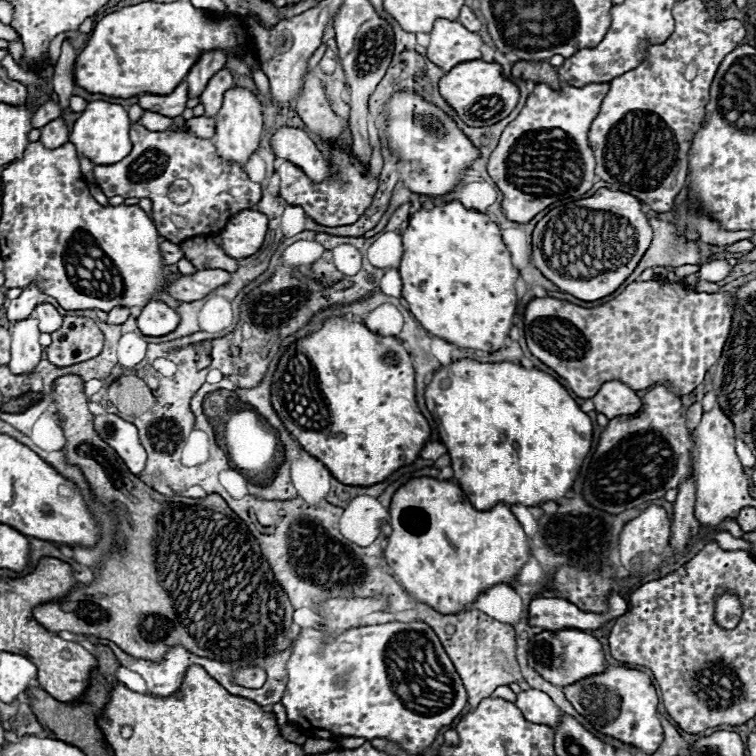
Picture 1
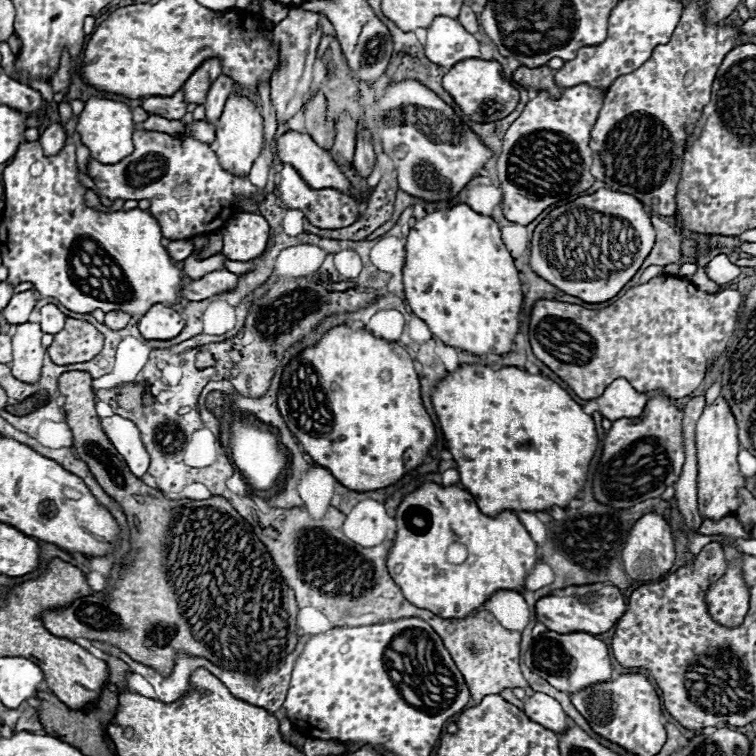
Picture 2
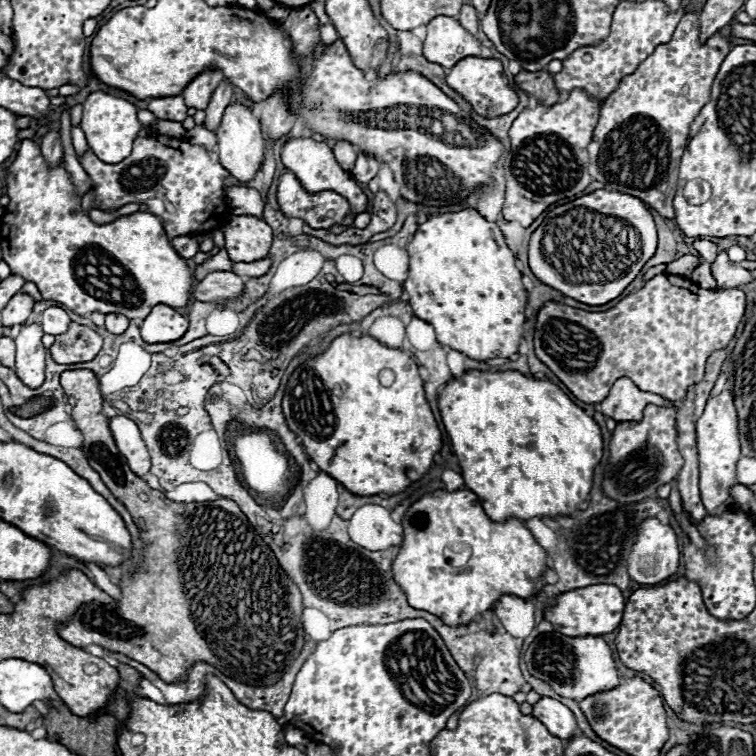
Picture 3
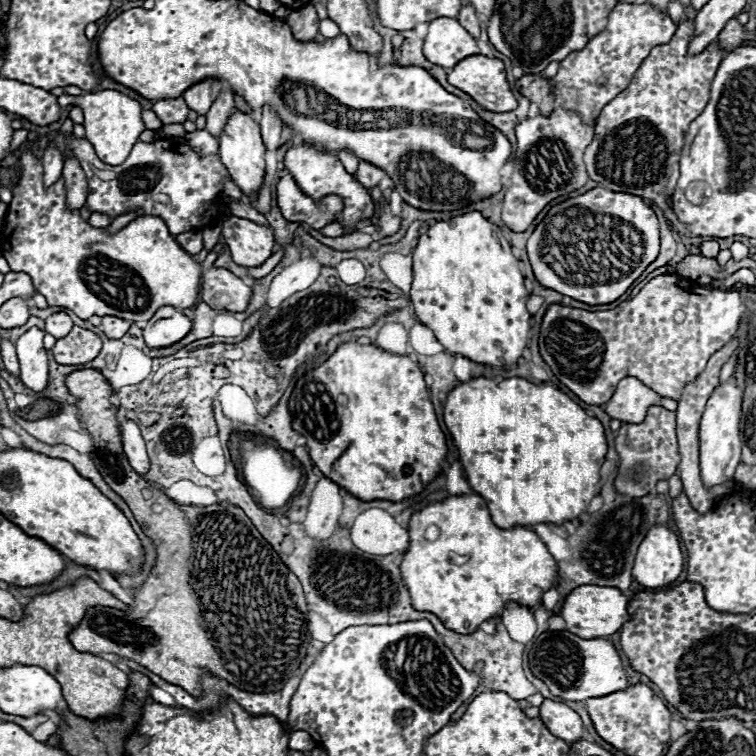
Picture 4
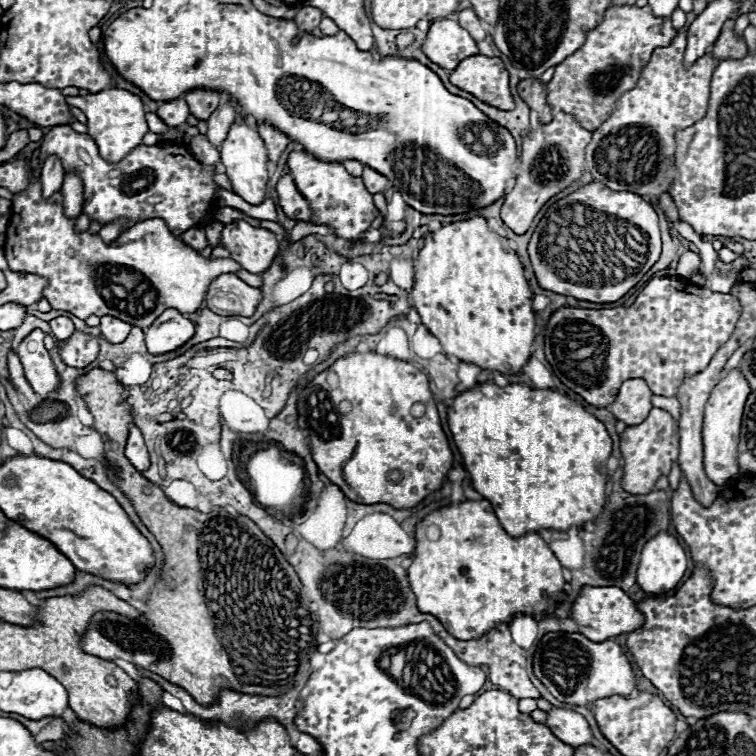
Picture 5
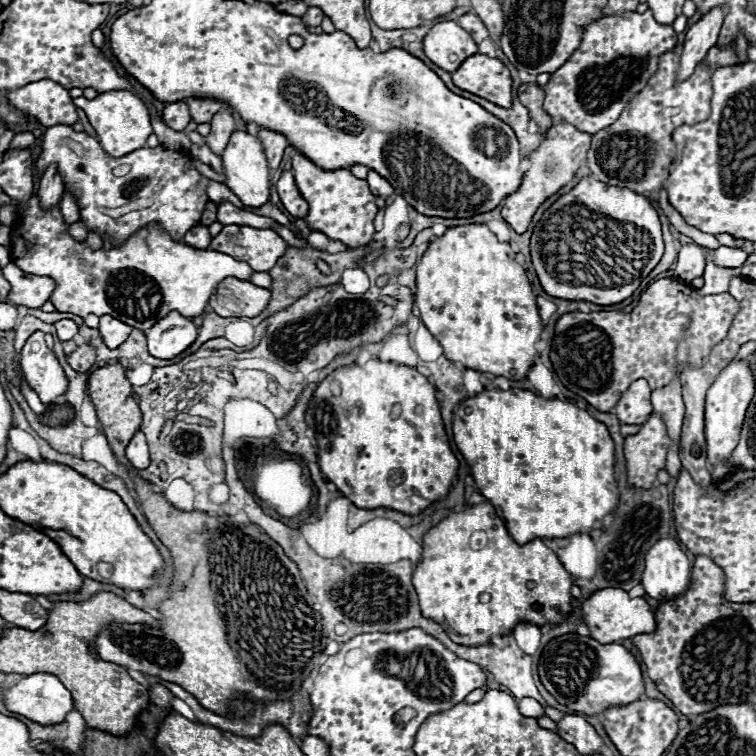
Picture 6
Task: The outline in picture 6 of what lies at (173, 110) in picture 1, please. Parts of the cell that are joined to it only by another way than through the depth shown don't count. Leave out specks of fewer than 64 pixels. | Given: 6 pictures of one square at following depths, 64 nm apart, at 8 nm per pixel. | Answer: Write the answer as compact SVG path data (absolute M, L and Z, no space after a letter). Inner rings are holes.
M174 102L174 104L168 104L162 112L162 120L166 126L170 126L172 130L176 132L182 132L188 122L190 122L190 112L188 112L188 106L186 102Z

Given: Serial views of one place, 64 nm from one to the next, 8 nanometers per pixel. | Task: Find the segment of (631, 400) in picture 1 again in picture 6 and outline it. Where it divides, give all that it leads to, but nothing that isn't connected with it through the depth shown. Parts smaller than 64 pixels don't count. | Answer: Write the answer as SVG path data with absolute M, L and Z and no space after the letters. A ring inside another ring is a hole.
M644 378L632 382L632 386L622 394L612 414L616 414L622 424L644 424L652 414L650 394L652 388Z

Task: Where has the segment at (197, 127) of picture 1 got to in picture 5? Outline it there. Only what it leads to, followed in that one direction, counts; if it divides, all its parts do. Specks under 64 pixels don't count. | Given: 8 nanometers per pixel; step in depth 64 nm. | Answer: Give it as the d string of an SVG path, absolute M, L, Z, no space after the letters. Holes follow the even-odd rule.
M198 134L196 138L192 138L190 142L188 142L188 146L190 146L190 152L202 162L202 164L218 164L220 162L220 152L206 140L206 136L204 134Z

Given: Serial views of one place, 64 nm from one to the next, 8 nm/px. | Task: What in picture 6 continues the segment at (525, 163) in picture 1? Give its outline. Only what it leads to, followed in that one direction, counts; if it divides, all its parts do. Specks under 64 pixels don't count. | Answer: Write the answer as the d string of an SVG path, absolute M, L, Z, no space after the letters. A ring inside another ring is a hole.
M566 122L562 124L554 124L550 128L550 132L556 132L554 138L550 138L550 134L544 136L542 144L538 150L534 150L528 158L530 158L530 168L520 184L520 190L510 194L504 204L502 204L502 218L518 232L524 234L528 224L532 222L534 212L538 210L538 206L552 194L556 194L566 182L570 182L576 174L576 170L580 168L580 160L586 160L586 152L590 148L590 134L584 134L580 130L576 130L574 126L568 126Z

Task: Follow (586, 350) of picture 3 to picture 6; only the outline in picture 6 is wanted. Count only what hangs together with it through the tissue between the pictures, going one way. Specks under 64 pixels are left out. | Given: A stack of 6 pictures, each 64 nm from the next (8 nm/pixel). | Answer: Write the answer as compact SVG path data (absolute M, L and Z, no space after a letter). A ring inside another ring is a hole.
M662 278L662 280L652 282L648 290L642 292L638 306L630 314L568 312L560 316L560 320L556 322L556 336L552 342L550 360L554 364L558 378L568 390L582 396L596 410L610 412L632 382L646 378L652 388L662 388L674 378L676 366L684 366L688 362L694 366L702 366L704 358L708 356L708 350L716 342L720 342L720 338L726 338L732 318L736 316L736 310L738 310L738 302L728 292L700 298L690 286L674 278Z

